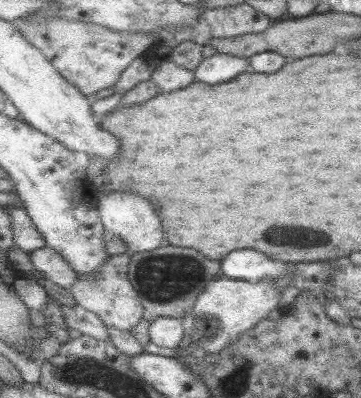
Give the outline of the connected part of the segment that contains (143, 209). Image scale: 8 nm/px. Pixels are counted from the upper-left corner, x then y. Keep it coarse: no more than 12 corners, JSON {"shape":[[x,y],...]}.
{"shape":[[98,192],[105,230],[131,254],[164,244],[154,206]]}

